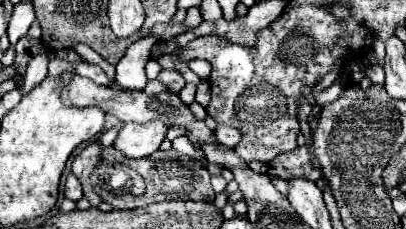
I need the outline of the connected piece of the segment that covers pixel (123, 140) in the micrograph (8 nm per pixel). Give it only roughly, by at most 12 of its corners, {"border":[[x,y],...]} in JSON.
{"border":[[125,123],[113,147],[129,159],[159,149],[163,123]]}

